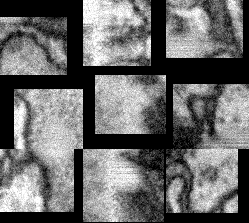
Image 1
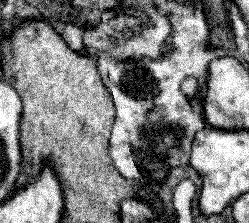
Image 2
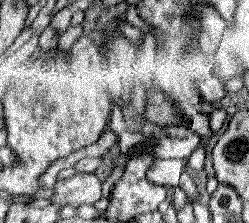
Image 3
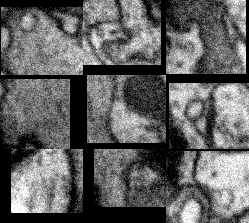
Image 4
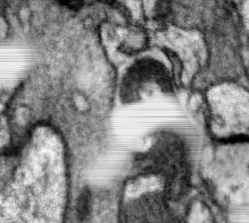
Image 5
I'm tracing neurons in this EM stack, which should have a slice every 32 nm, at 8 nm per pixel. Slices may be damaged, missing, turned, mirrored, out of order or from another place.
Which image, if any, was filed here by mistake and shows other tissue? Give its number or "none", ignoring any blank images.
3

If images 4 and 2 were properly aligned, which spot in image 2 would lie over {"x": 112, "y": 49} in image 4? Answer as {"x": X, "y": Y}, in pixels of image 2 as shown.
{"x": 113, "y": 41}

